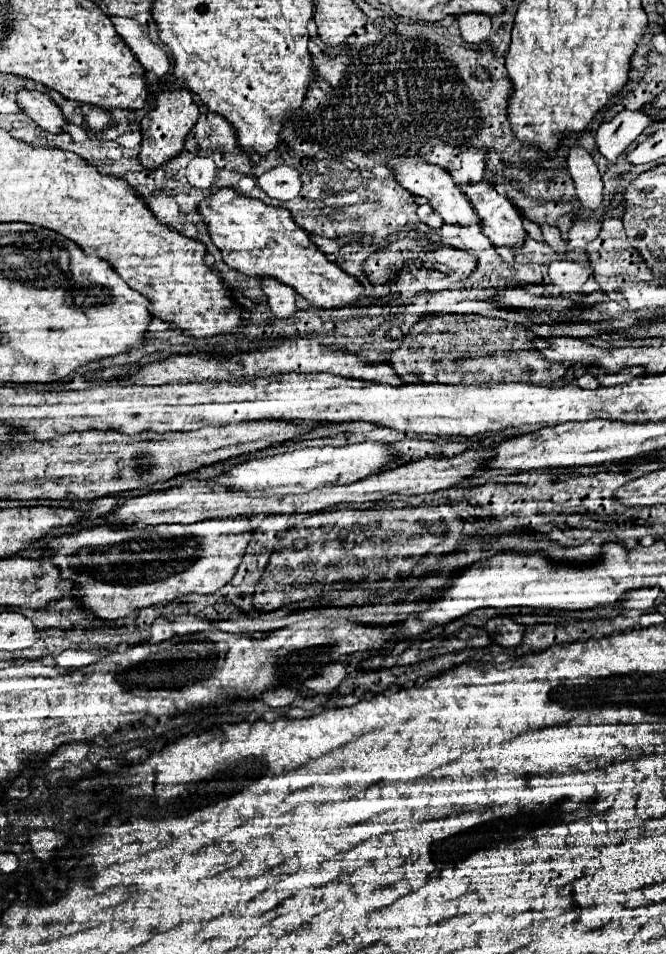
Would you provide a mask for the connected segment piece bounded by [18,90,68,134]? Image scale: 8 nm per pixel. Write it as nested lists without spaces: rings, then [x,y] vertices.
[[[20,90],[18,92],[18,106],[28,112],[28,116],[44,130],[52,132],[52,134],[62,134],[64,126],[68,124],[62,110],[58,108],[58,104],[48,98],[44,92],[28,92],[28,90]]]

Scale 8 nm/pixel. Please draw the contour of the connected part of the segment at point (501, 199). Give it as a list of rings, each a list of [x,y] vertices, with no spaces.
[[[488,182],[468,184],[462,188],[482,220],[482,232],[496,248],[522,250],[526,240],[524,218],[518,208]]]

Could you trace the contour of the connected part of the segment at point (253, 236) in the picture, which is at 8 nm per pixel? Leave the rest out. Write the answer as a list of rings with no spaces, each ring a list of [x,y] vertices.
[[[222,188],[216,194],[204,198],[198,204],[198,210],[204,218],[204,222],[208,224],[208,232],[212,236],[212,242],[218,246],[218,250],[224,256],[224,262],[246,274],[246,276],[258,276],[258,278],[274,278],[278,282],[284,282],[288,286],[292,286],[300,296],[304,296],[312,306],[316,308],[342,308],[342,306],[352,306],[360,300],[364,286],[350,274],[346,274],[336,262],[328,260],[326,254],[308,238],[308,232],[304,228],[300,228],[292,214],[286,208],[274,208],[274,206],[266,206],[260,200],[248,198],[244,194],[238,194],[232,188]]]

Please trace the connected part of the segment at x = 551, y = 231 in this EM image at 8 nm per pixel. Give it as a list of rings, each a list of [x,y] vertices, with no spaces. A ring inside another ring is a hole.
[[[544,224],[544,226],[542,226],[542,234],[544,234],[544,242],[546,242],[552,250],[556,250],[556,252],[568,252],[568,250],[570,250],[568,242],[560,238],[560,232],[558,232],[556,226]]]

